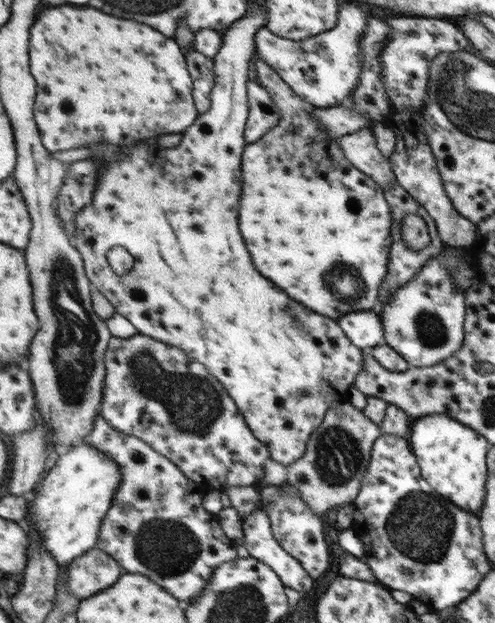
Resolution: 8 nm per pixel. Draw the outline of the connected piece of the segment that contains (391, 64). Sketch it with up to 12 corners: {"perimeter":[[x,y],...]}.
{"perimeter":[[394,16],[382,53],[392,113],[426,102],[429,63],[471,47],[445,18]]}

